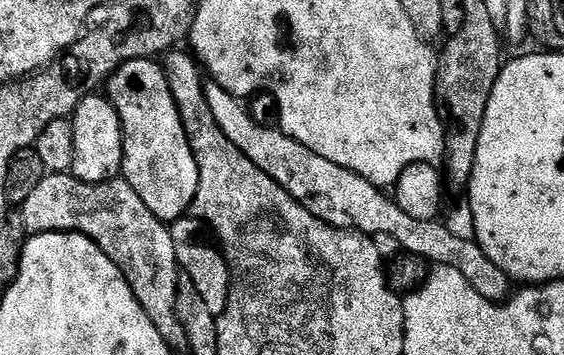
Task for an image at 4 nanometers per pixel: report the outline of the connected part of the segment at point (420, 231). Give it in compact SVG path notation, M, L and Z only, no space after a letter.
M216 82L206 83L206 100L208 109L212 109L212 117L216 125L220 125L220 133L252 161L276 185L280 185L293 197L298 204L312 217L324 221L333 227L339 227L345 231L361 231L363 234L373 237L376 233L389 233L396 241L400 241L403 251L416 253L424 257L431 265L456 269L484 297L493 303L504 303L512 294L512 280L506 276L500 265L495 265L488 258L488 253L473 238L465 239L454 231L449 231L438 219L428 221L416 221L416 217L408 217L404 209L395 203L393 198L383 188L372 185L372 181L364 181L356 173L336 165L333 161L327 161L320 157L320 153L312 153L308 145L300 145L292 137L288 137L277 126L261 127L252 116L246 112L246 107L241 98L228 93Z

